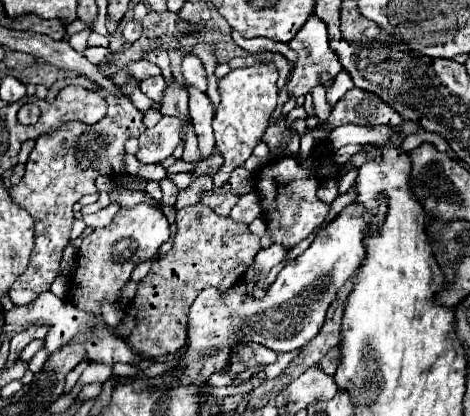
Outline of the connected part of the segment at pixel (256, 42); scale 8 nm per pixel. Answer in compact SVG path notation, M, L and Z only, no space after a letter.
M232 31L232 39L242 49L252 51L252 53L258 53L258 51L278 51L278 53L284 53L284 57L288 61L294 61L296 59L296 53L286 43L280 43L280 41L272 41L272 39L246 39L246 37L238 35L236 31Z

